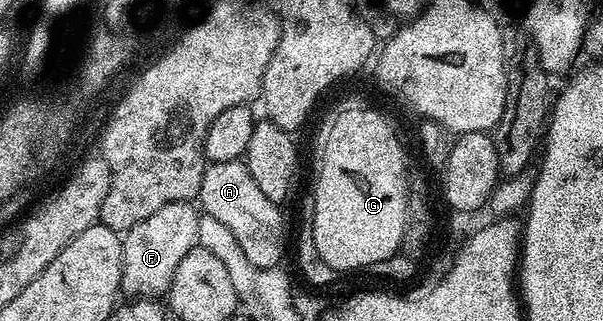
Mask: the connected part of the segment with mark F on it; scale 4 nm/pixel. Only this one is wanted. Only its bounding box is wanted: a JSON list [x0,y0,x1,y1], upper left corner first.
[121,202,199,296]

